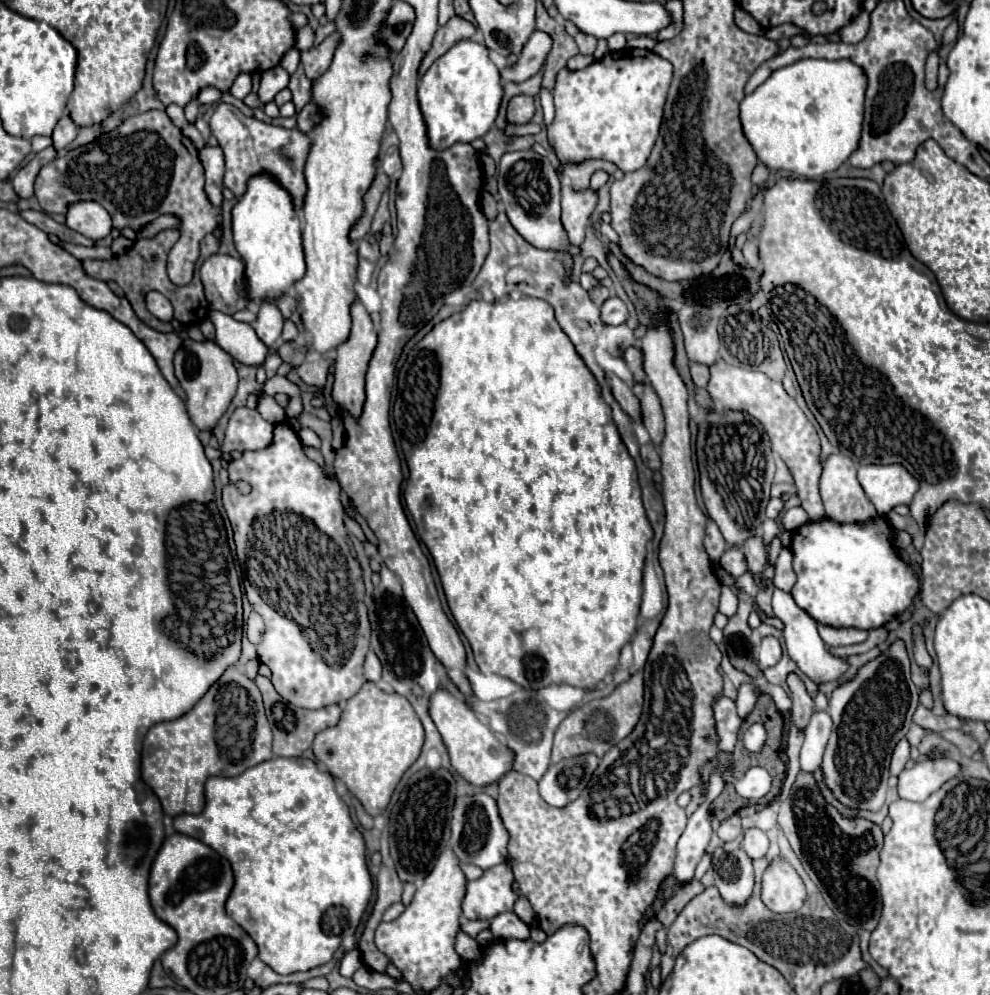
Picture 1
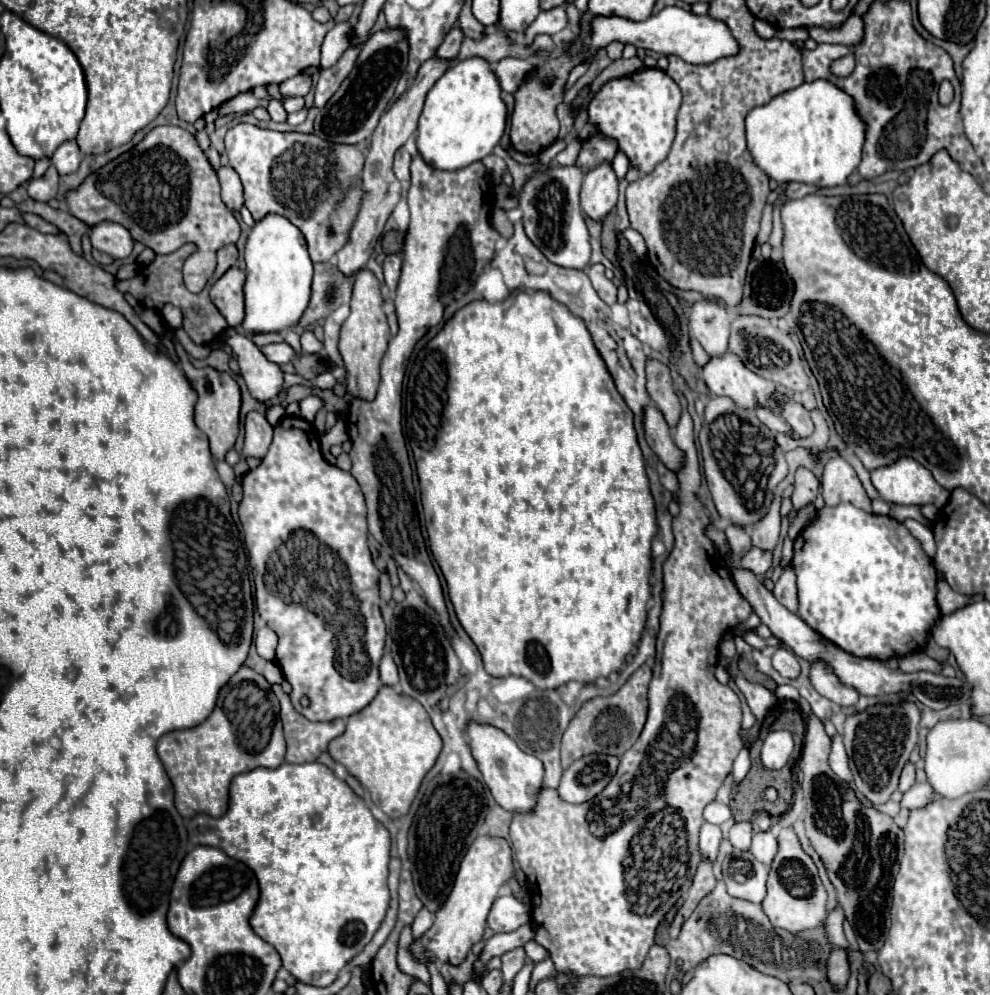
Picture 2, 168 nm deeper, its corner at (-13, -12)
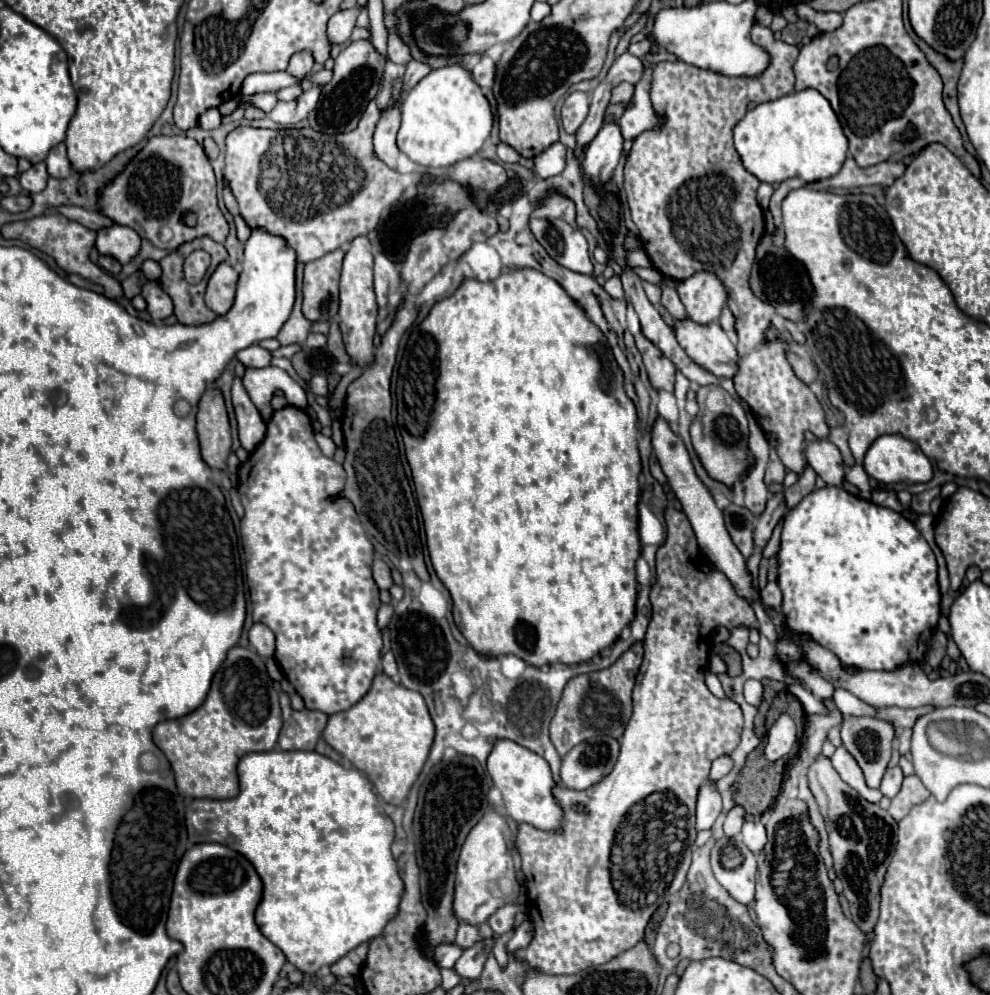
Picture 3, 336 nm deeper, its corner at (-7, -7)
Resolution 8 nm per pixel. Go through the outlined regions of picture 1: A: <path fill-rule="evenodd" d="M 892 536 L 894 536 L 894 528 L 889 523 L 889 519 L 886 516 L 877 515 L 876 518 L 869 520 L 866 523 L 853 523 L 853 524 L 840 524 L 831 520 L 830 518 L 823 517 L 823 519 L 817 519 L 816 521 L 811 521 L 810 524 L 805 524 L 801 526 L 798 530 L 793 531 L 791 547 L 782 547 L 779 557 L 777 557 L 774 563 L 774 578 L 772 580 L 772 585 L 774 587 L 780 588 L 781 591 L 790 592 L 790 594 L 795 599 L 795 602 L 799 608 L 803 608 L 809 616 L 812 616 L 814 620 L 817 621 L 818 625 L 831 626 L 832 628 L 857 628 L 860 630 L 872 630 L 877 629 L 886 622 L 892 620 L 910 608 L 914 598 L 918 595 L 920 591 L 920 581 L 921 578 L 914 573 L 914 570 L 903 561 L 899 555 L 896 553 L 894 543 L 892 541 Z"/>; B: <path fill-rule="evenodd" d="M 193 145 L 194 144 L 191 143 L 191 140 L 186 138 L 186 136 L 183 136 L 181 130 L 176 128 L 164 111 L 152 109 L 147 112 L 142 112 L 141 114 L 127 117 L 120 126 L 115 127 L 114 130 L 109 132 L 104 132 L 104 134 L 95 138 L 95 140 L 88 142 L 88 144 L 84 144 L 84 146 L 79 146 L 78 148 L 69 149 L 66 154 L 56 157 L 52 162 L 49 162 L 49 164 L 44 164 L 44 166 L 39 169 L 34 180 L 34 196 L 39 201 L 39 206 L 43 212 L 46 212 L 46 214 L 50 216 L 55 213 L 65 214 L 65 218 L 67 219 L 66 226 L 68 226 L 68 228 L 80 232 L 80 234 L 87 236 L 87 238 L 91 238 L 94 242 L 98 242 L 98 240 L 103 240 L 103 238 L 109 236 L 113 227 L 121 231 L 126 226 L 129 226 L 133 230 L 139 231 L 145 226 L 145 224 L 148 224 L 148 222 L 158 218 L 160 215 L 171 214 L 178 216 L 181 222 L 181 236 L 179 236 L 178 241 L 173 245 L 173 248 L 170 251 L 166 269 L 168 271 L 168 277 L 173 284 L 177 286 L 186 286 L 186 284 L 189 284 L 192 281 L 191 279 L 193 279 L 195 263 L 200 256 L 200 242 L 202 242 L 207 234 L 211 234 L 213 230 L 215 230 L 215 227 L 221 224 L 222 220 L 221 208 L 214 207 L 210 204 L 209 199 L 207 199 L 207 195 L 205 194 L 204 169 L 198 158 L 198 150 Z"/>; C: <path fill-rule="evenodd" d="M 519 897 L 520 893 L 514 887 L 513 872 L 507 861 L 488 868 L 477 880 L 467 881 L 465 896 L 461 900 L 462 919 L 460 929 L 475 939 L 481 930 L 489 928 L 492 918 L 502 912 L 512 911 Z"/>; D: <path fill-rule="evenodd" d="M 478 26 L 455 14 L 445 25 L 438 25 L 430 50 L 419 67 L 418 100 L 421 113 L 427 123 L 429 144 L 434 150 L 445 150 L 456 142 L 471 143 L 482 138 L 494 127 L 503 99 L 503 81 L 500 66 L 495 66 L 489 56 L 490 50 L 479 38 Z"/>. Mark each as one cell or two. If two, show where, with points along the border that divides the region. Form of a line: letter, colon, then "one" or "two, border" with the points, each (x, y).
A: two, border (789, 549), (792, 551), (791, 565), (796, 575), (796, 580), (790, 591)
B: two, border (65, 213), (66, 208), (71, 203), (82, 199), (93, 200), (108, 213), (113, 226)
C: two, border (462, 917), (487, 919), (489, 921)
D: two, border (476, 38), (459, 39), (420, 77)

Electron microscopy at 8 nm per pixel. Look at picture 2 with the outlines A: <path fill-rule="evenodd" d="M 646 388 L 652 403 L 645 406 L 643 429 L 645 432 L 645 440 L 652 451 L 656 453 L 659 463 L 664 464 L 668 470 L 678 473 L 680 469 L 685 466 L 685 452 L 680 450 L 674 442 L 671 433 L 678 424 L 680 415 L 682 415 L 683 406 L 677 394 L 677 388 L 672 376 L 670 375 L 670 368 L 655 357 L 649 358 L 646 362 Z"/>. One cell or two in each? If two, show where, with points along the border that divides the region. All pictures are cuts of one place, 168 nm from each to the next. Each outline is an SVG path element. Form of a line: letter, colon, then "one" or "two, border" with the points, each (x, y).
A: two, border (652, 403), (661, 412), (671, 430)

